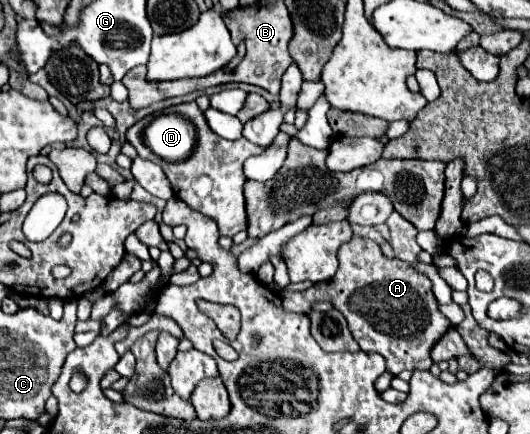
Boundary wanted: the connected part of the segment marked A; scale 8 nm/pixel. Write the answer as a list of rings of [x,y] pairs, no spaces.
[[[354,235],[348,245],[338,249],[338,261],[340,269],[332,281],[318,283],[300,293],[284,291],[284,309],[308,313],[314,301],[330,301],[348,319],[350,333],[360,349],[384,357],[388,373],[398,375],[404,369],[430,369],[430,349],[450,327],[450,321],[438,311],[432,281],[424,273],[418,273],[410,263],[384,257],[378,243],[360,235]]]

